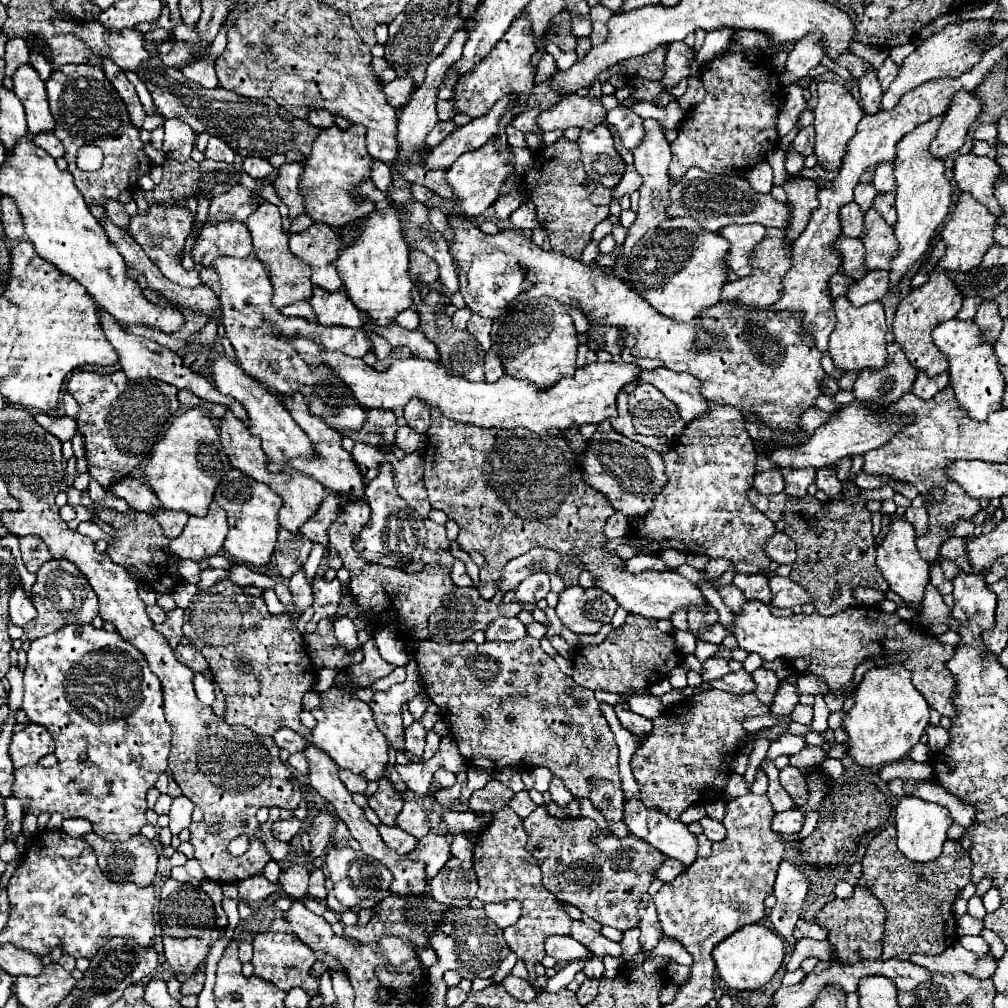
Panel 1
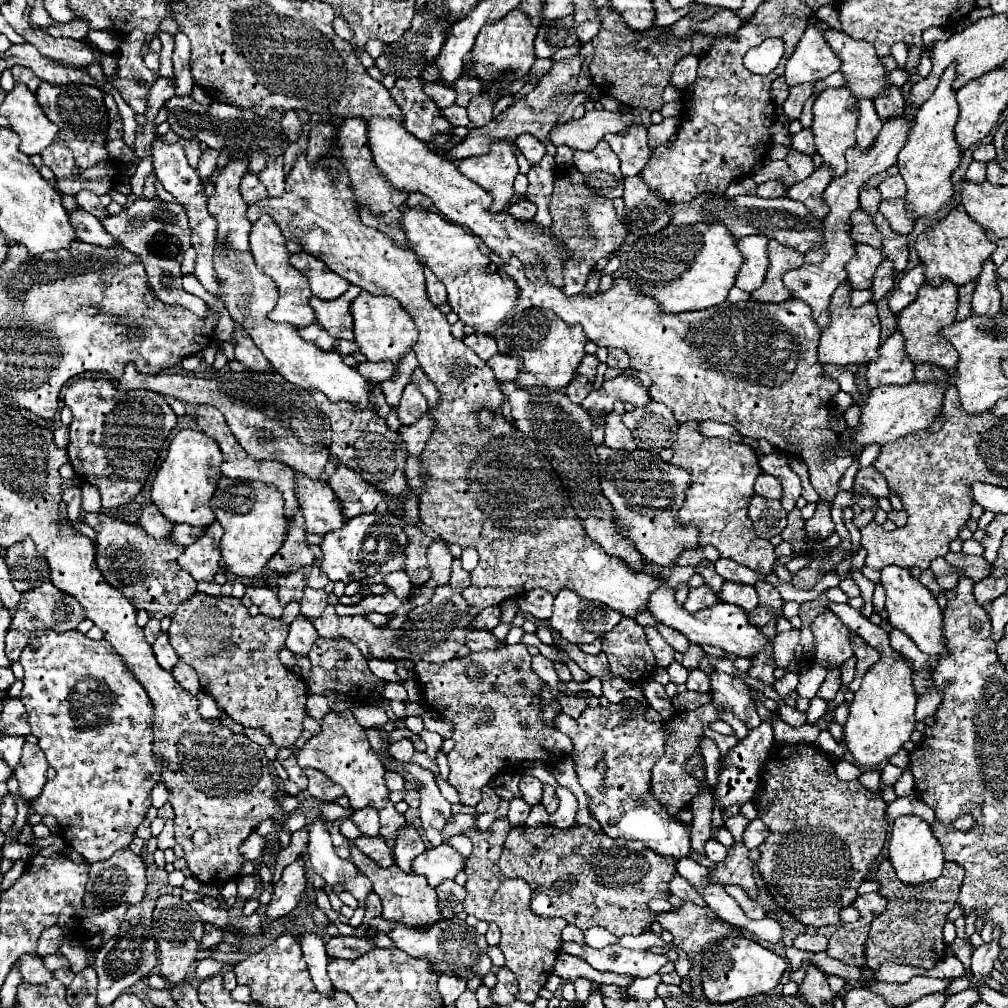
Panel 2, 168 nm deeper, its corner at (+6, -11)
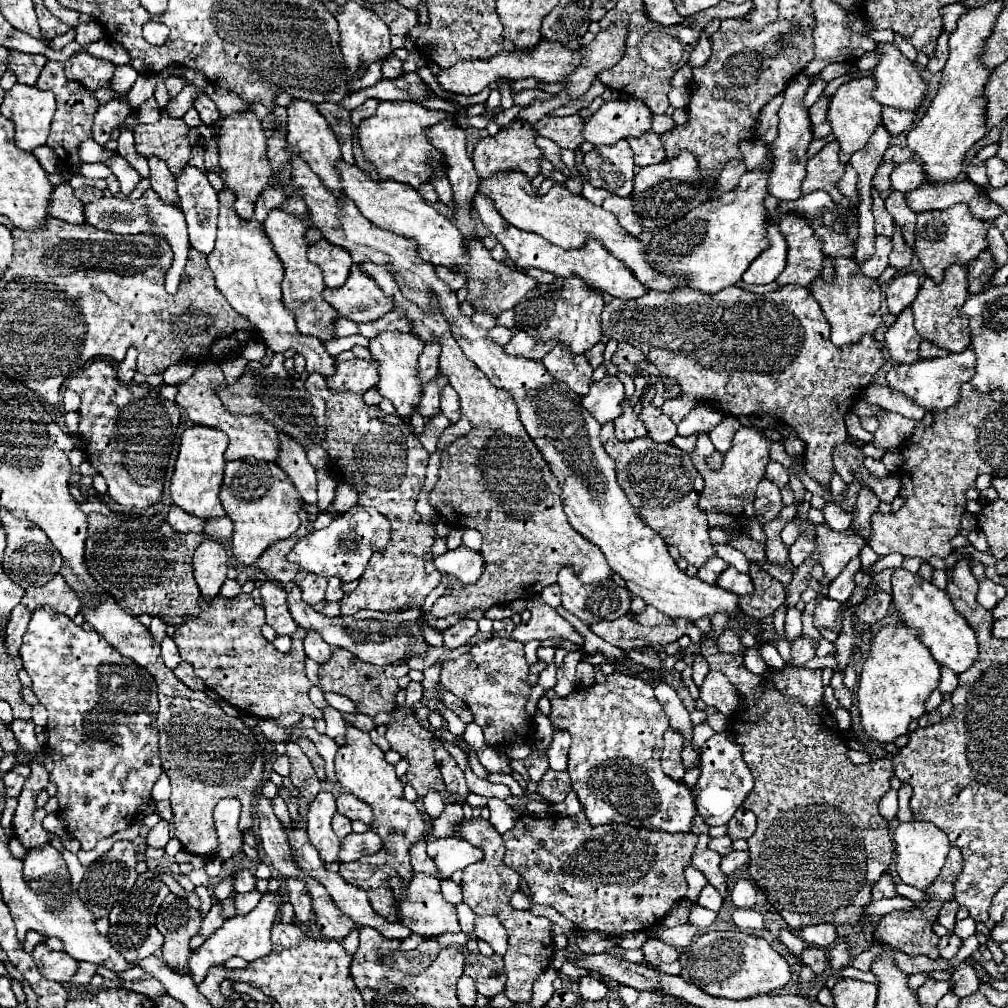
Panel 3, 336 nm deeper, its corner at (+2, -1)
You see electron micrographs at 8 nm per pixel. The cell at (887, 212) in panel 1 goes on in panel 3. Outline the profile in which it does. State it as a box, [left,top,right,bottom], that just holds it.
[906,180,1004,220]

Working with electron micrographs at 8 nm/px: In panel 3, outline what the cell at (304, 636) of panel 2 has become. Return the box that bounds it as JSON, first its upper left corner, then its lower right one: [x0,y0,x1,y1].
[304,630,332,664]

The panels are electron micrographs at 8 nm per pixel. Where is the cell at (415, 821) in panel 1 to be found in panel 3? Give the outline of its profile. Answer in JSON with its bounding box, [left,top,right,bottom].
[410,838,438,878]

